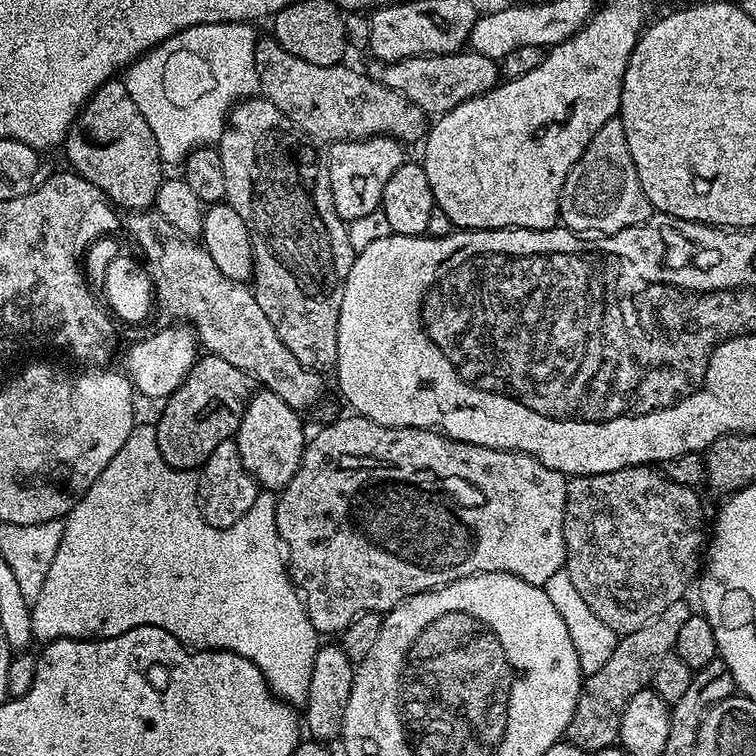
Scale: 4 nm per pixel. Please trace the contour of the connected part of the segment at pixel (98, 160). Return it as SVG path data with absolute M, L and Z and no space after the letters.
M123 79L106 81L89 98L64 137L62 151L68 155L71 171L98 186L117 209L148 210L155 205L162 183L162 161L154 130L146 126L142 110L134 106Z

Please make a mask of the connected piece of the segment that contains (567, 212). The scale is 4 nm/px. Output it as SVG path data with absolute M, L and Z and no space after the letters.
M619 118L606 122L590 146L586 146L582 158L574 162L570 174L566 174L560 195L559 223L577 234L613 236L615 232L637 228L653 215L652 203L638 182L638 170L634 170L634 158L630 158L622 122Z

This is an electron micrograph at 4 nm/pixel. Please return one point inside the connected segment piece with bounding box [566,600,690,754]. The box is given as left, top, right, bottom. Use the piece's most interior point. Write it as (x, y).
(596, 724)

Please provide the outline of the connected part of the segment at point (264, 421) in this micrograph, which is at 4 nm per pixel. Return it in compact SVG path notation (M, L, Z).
M260 390L249 400L242 422L235 434L238 454L242 454L242 466L256 479L257 485L264 490L283 490L294 478L302 462L306 435L301 413L286 406L278 394Z

